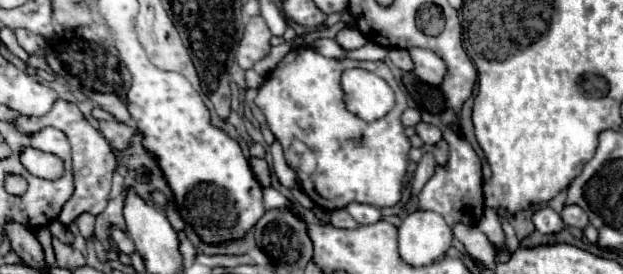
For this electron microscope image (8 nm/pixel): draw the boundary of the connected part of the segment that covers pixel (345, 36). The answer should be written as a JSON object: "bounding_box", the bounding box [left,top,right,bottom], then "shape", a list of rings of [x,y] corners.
{"bounding_box":[335,28,367,50],"shape":[[[343,28],[343,30],[339,30],[335,40],[345,50],[357,50],[357,48],[361,48],[361,46],[367,44],[367,38],[357,28]]]}

